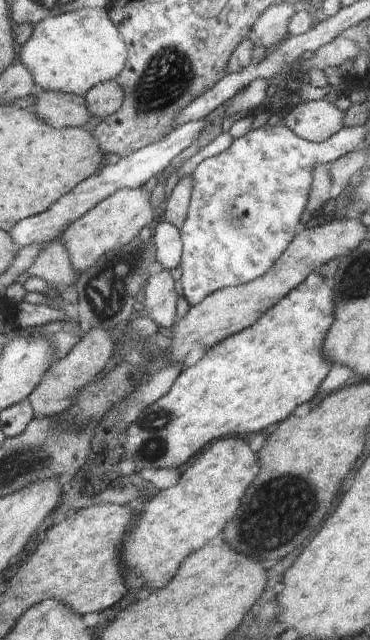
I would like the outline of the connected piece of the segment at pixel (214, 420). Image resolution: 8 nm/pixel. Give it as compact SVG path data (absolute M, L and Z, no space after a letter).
M318 269L312 270L311 274L308 274L308 277L300 285L290 290L284 298L280 298L280 301L276 302L272 308L266 310L266 313L262 314L254 324L248 326L246 330L242 330L238 334L229 336L224 342L208 349L195 365L182 371L177 376L171 389L163 397L143 408L136 420L126 429L127 441L123 445L124 452L122 458L126 458L126 460L132 458L135 462L137 472L148 468L180 468L192 456L196 456L202 448L206 448L214 440L224 438L224 436L246 436L246 434L256 435L257 433L267 433L272 428L272 424L278 424L280 420L284 420L296 406L310 401L310 398L318 392L320 382L326 378L326 374L330 370L330 364L320 354L320 347L322 346L322 340L324 340L326 331L330 328L330 324L332 324L332 314L334 314L334 304L332 304L332 290L330 290L329 280L324 279L319 274Z

